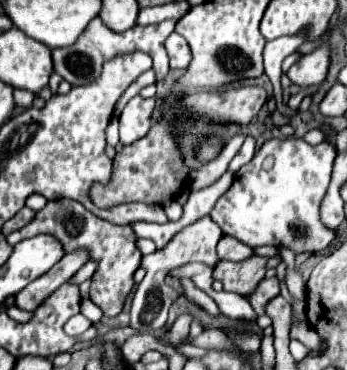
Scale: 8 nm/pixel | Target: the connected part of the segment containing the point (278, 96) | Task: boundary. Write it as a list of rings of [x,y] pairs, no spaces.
[[[304,34],[300,36],[288,36],[288,38],[278,38],[278,40],[272,40],[272,42],[266,42],[266,48],[264,48],[264,74],[270,78],[270,82],[273,86],[274,97],[276,99],[276,108],[283,115],[292,117],[296,112],[285,104],[282,99],[282,87],[281,76],[282,72],[282,60],[296,52],[296,48],[304,42]]]

